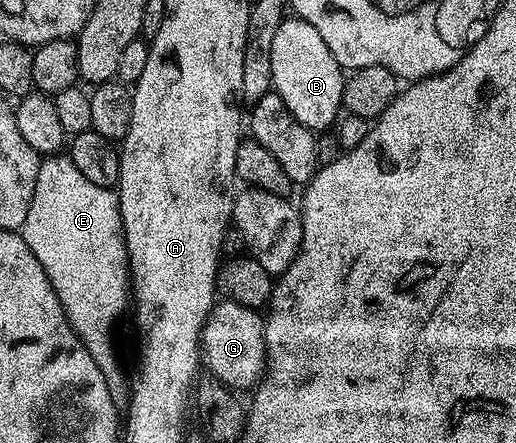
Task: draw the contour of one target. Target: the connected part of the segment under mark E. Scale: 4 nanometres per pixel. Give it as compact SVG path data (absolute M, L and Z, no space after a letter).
M57 153L41 162L38 181L34 181L30 213L26 213L26 221L21 225L19 234L24 236L26 245L30 245L30 253L38 257L42 269L46 269L46 277L50 277L50 285L54 285L58 301L70 325L90 349L98 369L102 369L106 377L108 388L114 393L120 393L123 387L125 390L126 375L124 379L123 373L120 372L120 363L116 360L116 347L112 344L112 326L123 311L125 314L130 303L128 254L124 244L119 194L113 188L94 185L94 181L86 181L86 177L78 173L78 169L67 154Z

